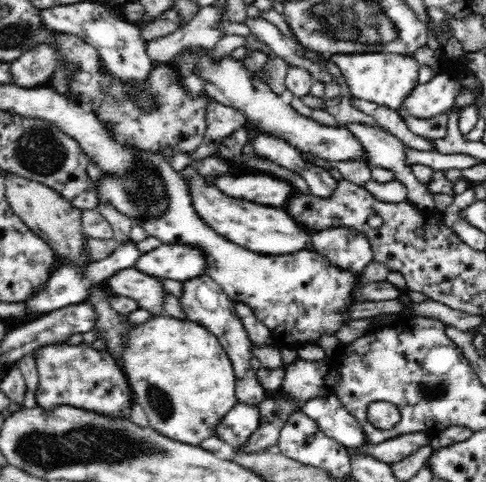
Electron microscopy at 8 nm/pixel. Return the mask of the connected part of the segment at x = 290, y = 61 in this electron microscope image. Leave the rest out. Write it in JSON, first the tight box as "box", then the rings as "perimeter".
{"box":[244,17,337,84],"perimeter":[[[247,17],[244,24],[253,33],[257,44],[283,58],[289,66],[307,69],[317,81],[323,84],[337,82],[327,72],[325,65],[321,68],[321,64],[315,64],[315,62],[296,53],[290,39],[283,35],[283,31],[279,31],[273,23],[269,23],[269,21],[262,18]]]}

